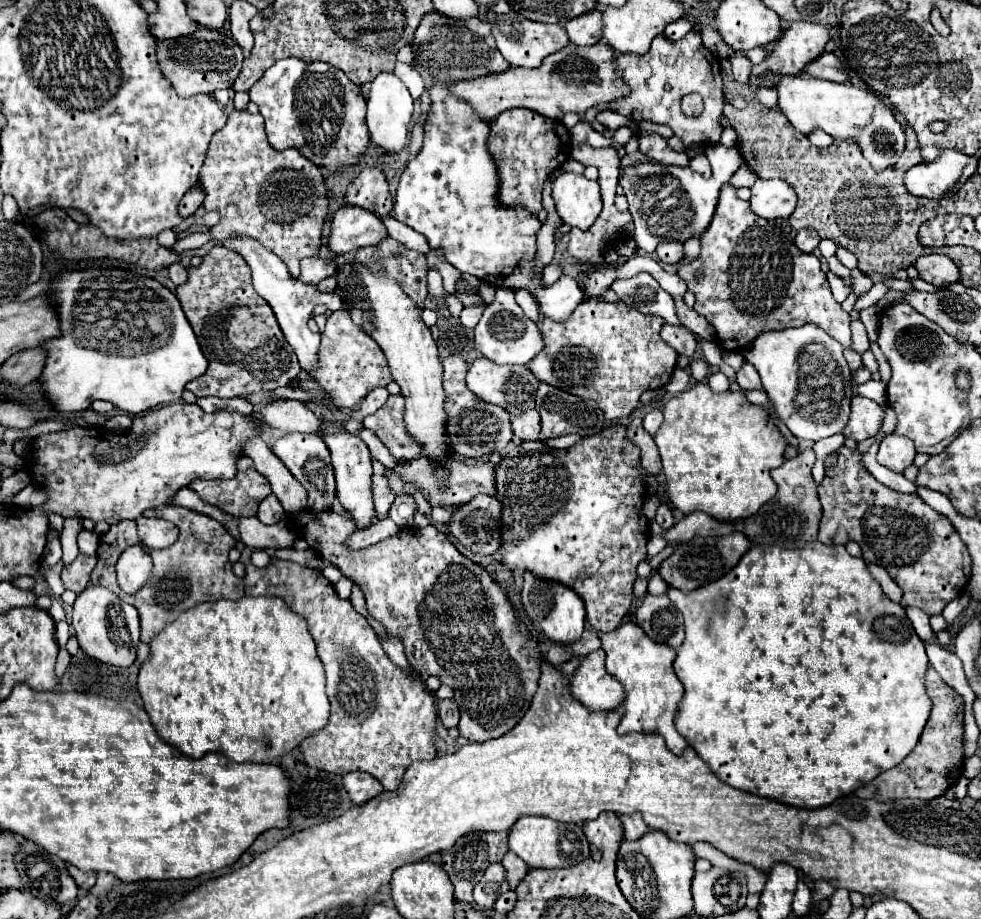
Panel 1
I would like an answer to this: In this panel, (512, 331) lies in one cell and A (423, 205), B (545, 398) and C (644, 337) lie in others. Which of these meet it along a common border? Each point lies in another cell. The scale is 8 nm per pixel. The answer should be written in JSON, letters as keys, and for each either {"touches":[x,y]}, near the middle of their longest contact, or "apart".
{"A":{"touches":[506,287]},"B":"apart","C":{"touches":[543,345]}}

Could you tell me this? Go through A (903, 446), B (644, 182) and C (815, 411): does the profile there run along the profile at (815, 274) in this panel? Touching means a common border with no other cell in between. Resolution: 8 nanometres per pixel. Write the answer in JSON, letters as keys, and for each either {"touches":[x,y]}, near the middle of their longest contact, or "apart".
{"A":"apart","B":{"touches":[715,207]},"C":{"touches":[801,325]}}

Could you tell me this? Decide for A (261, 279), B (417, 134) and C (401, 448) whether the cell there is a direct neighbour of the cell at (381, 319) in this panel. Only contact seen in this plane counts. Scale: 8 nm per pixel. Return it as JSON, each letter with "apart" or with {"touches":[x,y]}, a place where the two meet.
{"A":{"touches":[339,296]},"B":"apart","C":{"touches":[405,427]}}

